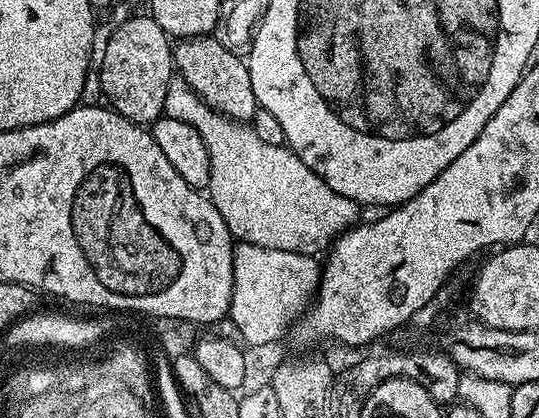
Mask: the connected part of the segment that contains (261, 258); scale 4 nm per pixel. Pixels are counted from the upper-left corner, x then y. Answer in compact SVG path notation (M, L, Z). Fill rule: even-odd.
M237 242L232 248L232 300L228 306L236 335L247 346L280 341L303 316L320 288L321 264L311 255L262 249L262 245Z

